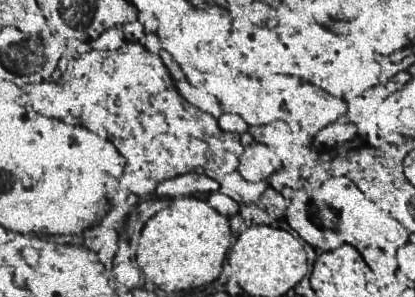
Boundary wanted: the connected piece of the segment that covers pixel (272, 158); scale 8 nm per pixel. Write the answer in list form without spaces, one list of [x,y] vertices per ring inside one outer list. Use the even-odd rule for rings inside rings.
[[[252,143],[246,147],[238,171],[246,181],[258,183],[258,181],[268,181],[270,175],[276,173],[278,169],[280,169],[280,159],[270,147],[262,143]]]

